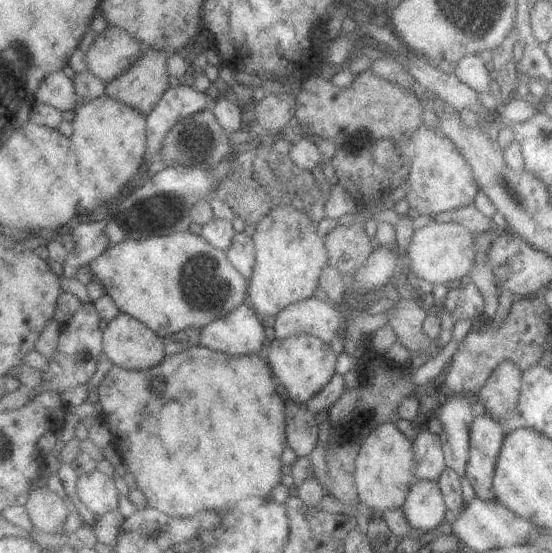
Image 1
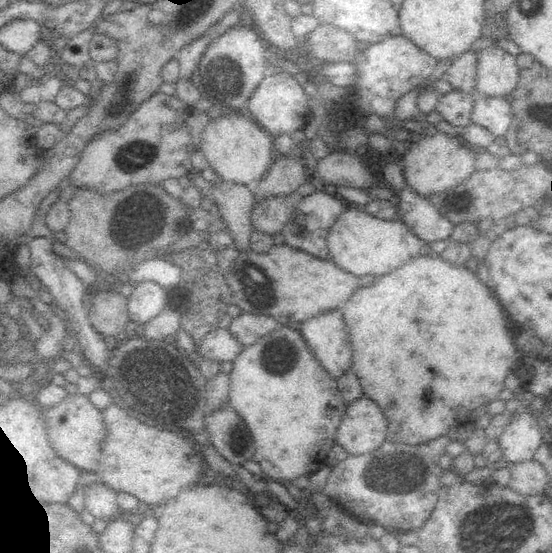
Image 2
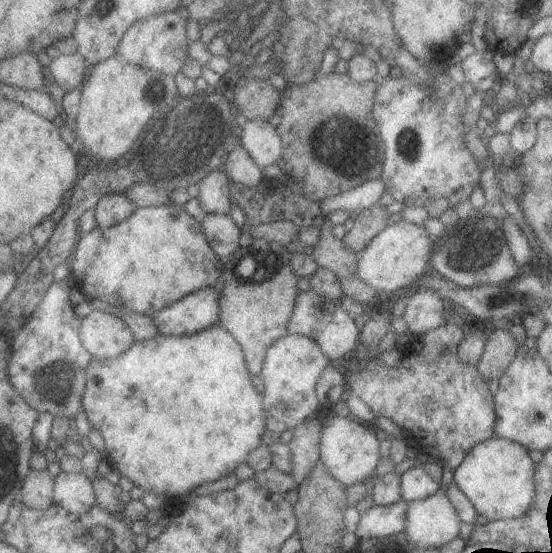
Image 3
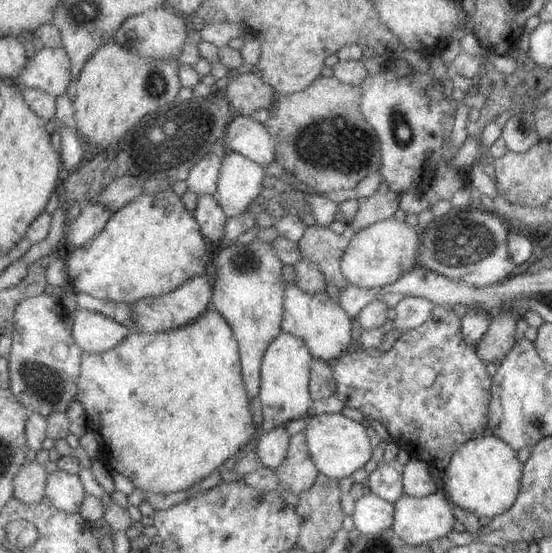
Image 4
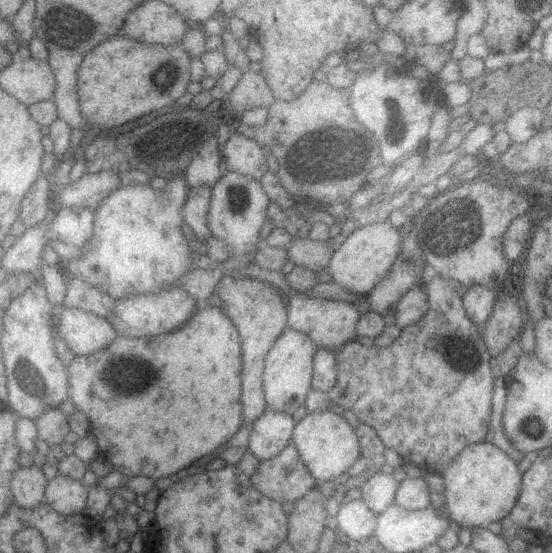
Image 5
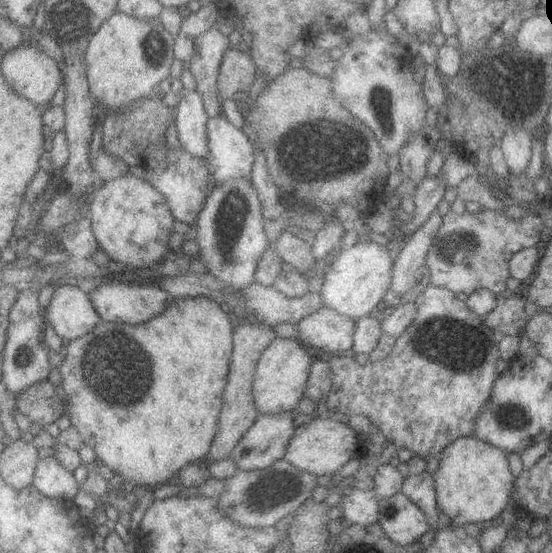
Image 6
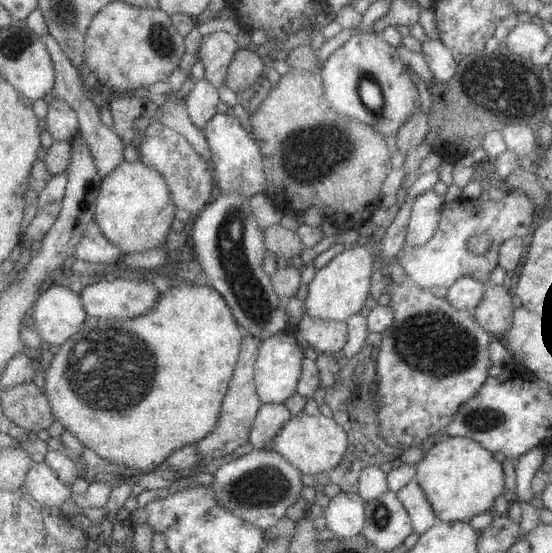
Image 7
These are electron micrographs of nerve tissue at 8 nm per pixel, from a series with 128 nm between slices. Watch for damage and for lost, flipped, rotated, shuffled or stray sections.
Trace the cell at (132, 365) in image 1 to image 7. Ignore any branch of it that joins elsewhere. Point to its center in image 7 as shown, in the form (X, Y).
(60, 313)

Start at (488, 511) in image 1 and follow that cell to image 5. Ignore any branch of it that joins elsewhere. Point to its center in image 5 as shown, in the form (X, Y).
(404, 532)

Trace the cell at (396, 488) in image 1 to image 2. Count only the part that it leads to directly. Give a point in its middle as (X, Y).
(435, 162)

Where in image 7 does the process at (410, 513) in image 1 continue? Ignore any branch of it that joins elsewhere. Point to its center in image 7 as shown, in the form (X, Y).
(347, 515)

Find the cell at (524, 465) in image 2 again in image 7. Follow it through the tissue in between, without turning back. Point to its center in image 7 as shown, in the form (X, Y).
(10, 471)

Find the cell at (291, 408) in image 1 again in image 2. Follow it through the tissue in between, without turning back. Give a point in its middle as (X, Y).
(426, 220)

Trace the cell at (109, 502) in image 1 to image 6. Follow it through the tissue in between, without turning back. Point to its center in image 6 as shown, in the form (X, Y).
(57, 482)

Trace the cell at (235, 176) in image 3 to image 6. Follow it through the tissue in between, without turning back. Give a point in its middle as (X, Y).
(231, 238)

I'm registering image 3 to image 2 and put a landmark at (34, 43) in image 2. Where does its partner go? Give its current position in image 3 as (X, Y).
(542, 71)

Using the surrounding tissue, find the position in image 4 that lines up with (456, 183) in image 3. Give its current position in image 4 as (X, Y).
(456, 185)

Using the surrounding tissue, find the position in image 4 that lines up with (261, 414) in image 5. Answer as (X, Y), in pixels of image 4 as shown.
(257, 420)

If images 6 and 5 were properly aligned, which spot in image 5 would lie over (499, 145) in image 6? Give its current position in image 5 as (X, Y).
(503, 127)

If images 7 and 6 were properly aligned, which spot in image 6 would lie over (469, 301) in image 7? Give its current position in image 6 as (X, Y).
(480, 300)

